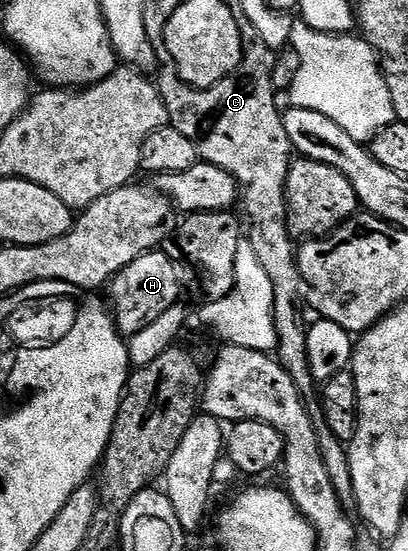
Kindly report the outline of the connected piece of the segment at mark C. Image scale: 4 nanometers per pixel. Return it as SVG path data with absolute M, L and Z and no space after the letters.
M239 16L238 25L242 31L242 61L226 78L207 89L193 89L181 81L173 67L162 67L157 70L156 84L173 129L192 139L199 158L205 164L228 171L228 175L232 175L241 186L240 197L244 205L246 201L246 217L250 220L248 239L252 243L252 251L256 251L256 259L260 259L260 267L264 267L274 288L272 312L274 330L278 336L276 360L284 367L284 371L288 371L288 375L292 375L292 383L296 383L306 403L316 439L320 443L324 467L328 467L328 479L332 479L332 487L336 489L342 508L350 511L355 508L350 455L344 442L332 435L324 419L322 402L316 396L316 382L309 367L307 326L302 325L302 313L298 310L300 290L303 288L302 276L298 270L296 241L290 236L286 223L286 180L289 177L292 150L288 131L284 131L283 110L278 109L274 102L276 90L270 78L276 53L268 47L268 43L264 43L264 39L260 39L256 27L252 27L246 17Z

